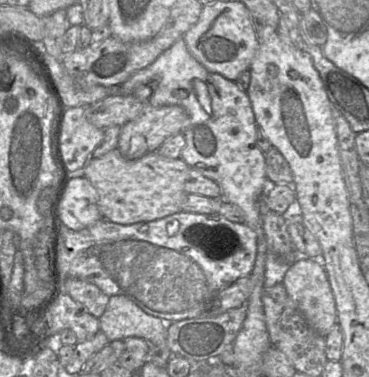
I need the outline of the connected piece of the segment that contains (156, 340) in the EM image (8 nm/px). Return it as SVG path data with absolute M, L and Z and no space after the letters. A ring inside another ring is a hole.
M114 295L109 298L99 323L100 331L110 341L140 337L163 349L163 346L168 346L168 327L172 321L148 315L129 298Z

